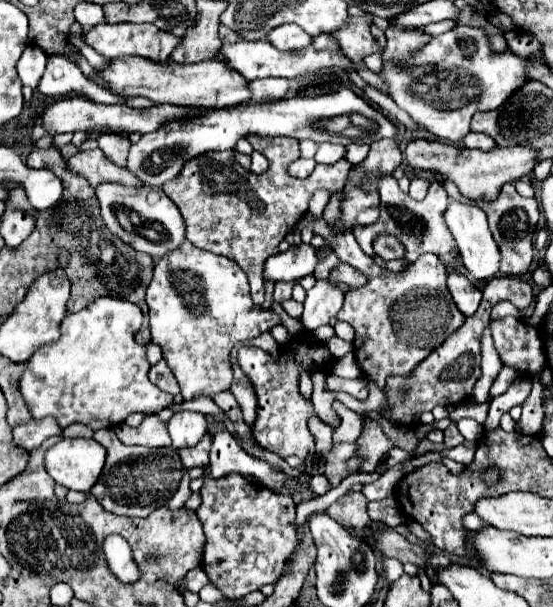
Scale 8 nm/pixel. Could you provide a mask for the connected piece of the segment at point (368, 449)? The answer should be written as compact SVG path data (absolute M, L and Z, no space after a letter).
M365 421L363 431L357 439L357 447L357 453L361 455L361 473L373 473L383 453L389 453L395 443L383 433L379 421Z

